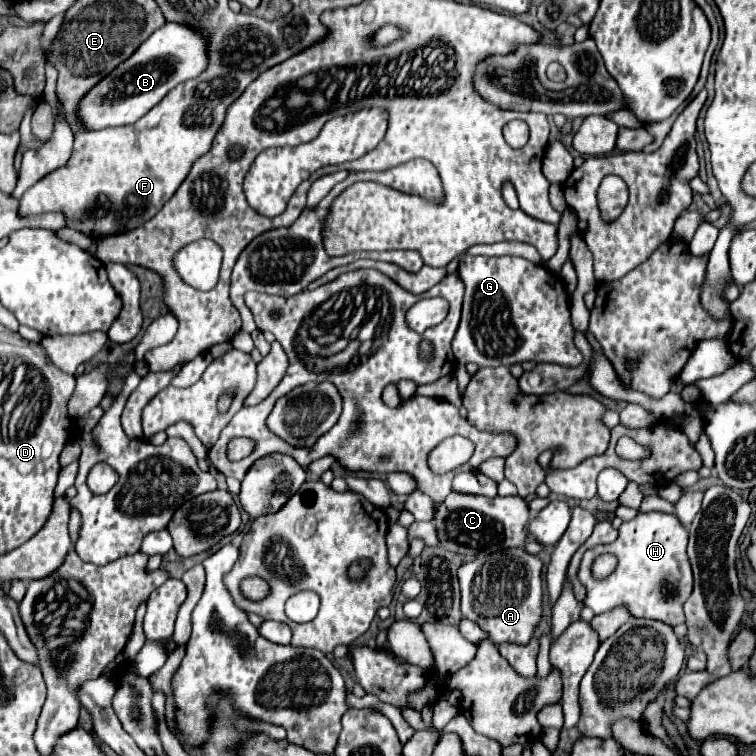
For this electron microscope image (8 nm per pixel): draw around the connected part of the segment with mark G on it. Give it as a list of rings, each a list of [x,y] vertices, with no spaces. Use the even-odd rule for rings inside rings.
[[[462,256],[458,274],[466,286],[462,320],[452,340],[452,352],[458,364],[474,362],[478,366],[512,366],[524,360],[534,360],[556,362],[572,368],[582,362],[582,354],[574,346],[575,330],[570,322],[568,294],[560,276],[518,256]]]

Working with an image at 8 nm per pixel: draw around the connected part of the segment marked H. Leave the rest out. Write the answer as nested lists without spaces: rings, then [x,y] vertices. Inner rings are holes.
[[[640,512],[632,520],[622,522],[620,536],[616,542],[594,546],[582,556],[578,580],[586,588],[584,606],[592,608],[594,614],[602,614],[624,604],[630,608],[632,616],[662,620],[670,626],[682,624],[682,606],[692,594],[692,568],[686,556],[686,544],[688,532],[674,514]],[[596,552],[612,552],[618,556],[618,568],[602,582],[596,582],[590,574],[590,566],[596,558]]]

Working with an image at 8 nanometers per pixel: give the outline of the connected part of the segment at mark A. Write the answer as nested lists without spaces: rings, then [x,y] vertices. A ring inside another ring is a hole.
[[[522,548],[480,556],[458,568],[462,616],[476,622],[494,644],[528,644],[542,614],[542,562]]]

